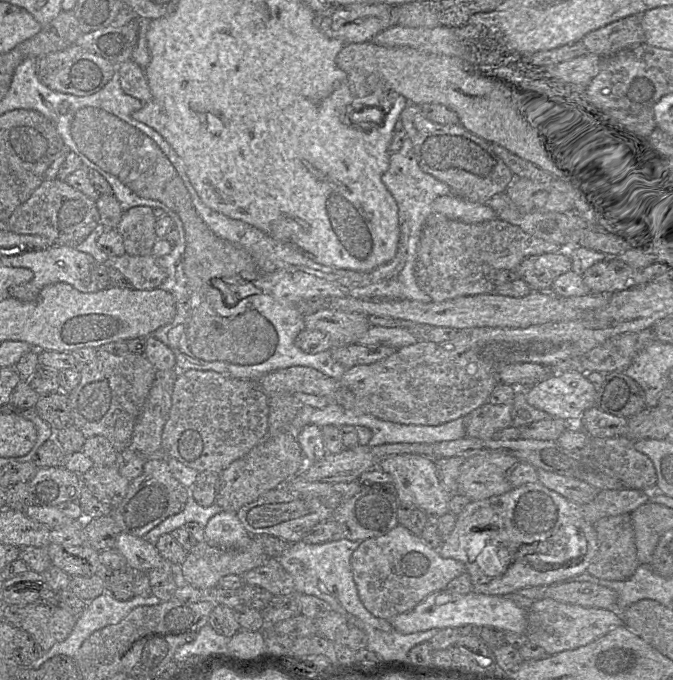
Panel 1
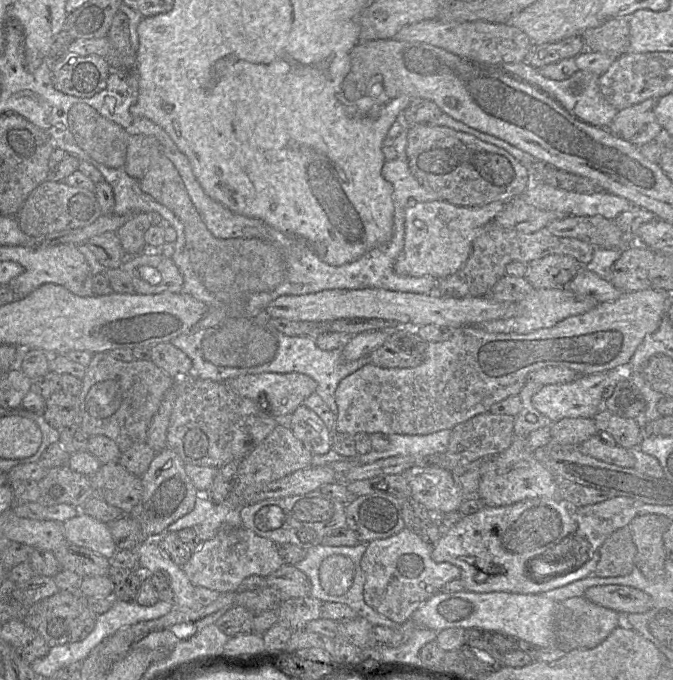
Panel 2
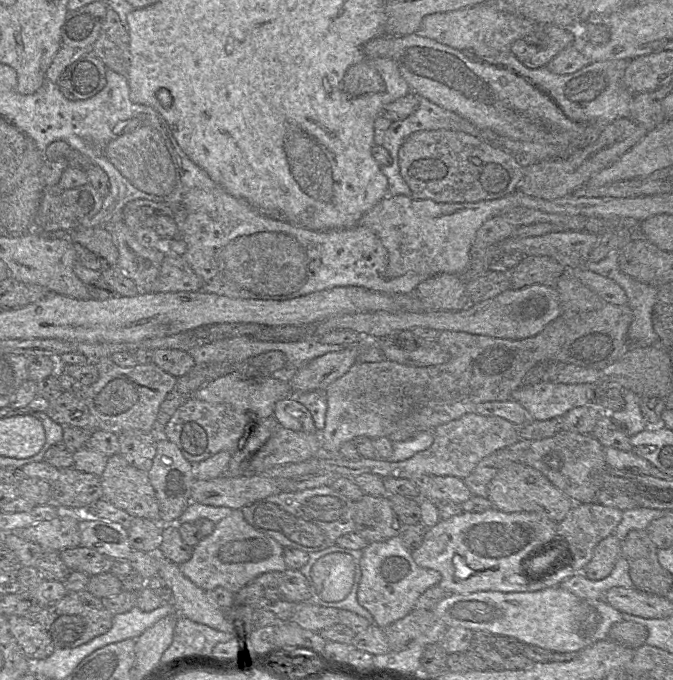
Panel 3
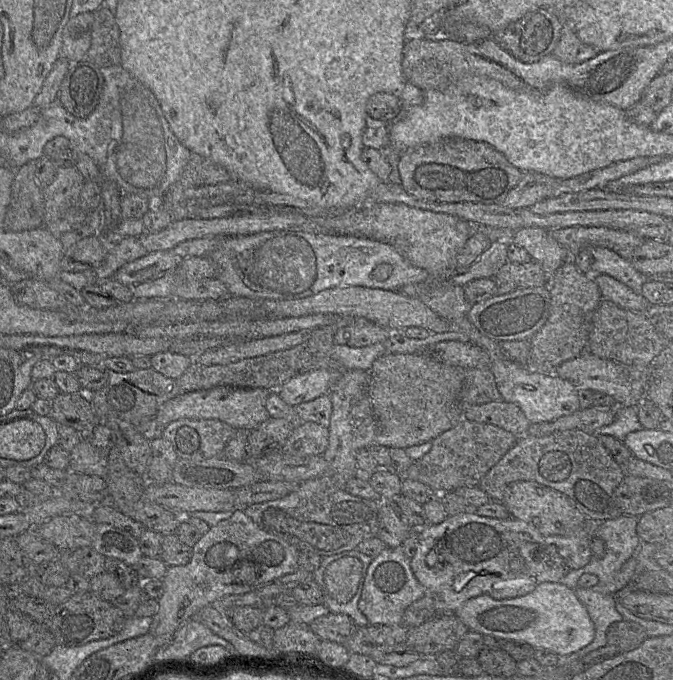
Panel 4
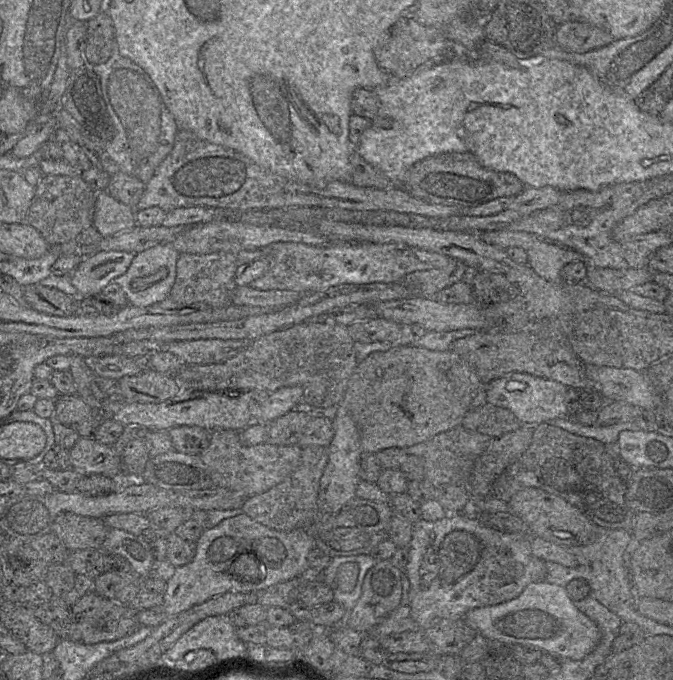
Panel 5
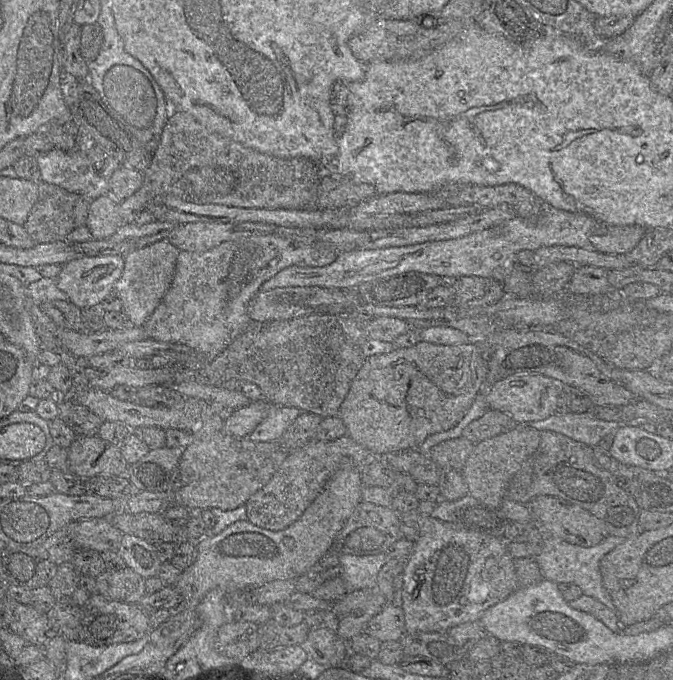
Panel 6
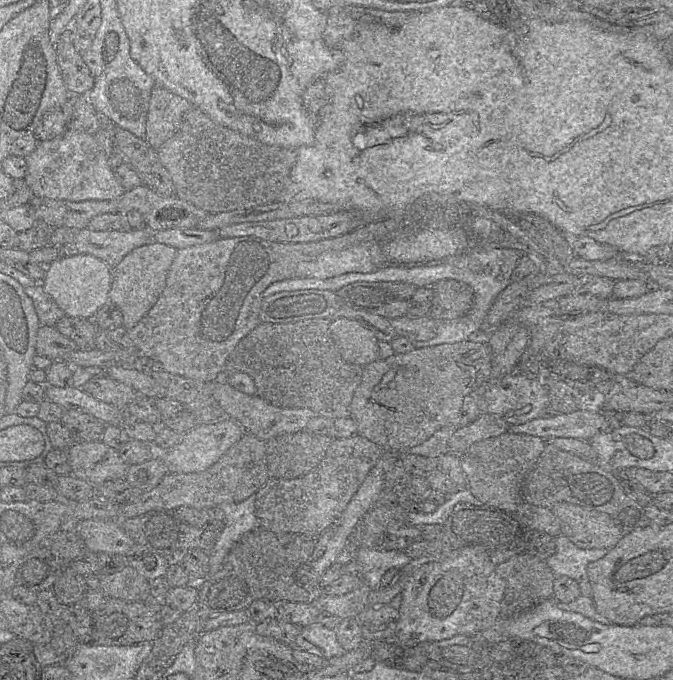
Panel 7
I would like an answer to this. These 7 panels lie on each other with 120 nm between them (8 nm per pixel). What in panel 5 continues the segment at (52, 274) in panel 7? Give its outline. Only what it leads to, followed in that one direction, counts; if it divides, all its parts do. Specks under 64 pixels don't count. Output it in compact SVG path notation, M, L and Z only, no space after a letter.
M100 251L82 259L70 274L71 283L78 295L92 297L116 277L123 275L131 265L135 254L124 251Z

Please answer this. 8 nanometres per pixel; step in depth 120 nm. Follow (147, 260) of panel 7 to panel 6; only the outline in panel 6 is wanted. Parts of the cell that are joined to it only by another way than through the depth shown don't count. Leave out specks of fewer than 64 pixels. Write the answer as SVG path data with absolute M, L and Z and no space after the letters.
M164 239L124 256L124 270L121 277L115 282L113 289L118 292L122 300L122 312L128 324L143 326L152 315L171 286L179 252L177 247Z

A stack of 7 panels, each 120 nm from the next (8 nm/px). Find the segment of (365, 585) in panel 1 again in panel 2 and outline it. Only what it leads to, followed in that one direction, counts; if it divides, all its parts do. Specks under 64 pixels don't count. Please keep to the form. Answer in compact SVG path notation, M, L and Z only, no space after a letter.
M407 528L388 538L366 543L361 559L365 603L396 624L410 620L414 611L440 592L445 584L460 579L461 570L448 562L435 562L431 550L432 547Z

